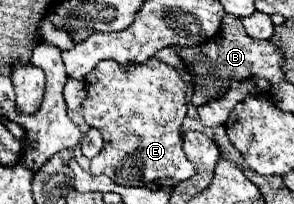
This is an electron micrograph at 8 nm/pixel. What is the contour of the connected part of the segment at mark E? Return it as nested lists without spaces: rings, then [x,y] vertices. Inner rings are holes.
[[[149,58],[141,64],[135,64],[133,68],[125,68],[115,60],[101,60],[85,76],[85,90],[87,98],[81,104],[81,114],[89,126],[97,128],[103,134],[105,140],[103,150],[91,160],[91,174],[105,174],[121,186],[147,186],[149,182],[165,176],[187,180],[195,174],[193,164],[187,160],[183,152],[181,124],[187,114],[187,86],[181,80],[177,68],[157,58]]]

